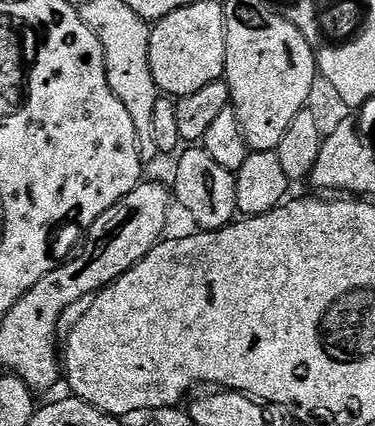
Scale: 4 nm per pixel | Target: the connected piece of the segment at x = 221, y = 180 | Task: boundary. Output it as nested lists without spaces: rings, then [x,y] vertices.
[[[187,146],[178,153],[179,165],[175,168],[175,184],[173,196],[179,204],[195,219],[194,227],[199,230],[216,232],[236,219],[237,186],[235,173],[225,170],[225,166],[217,166],[213,158],[201,146]]]

